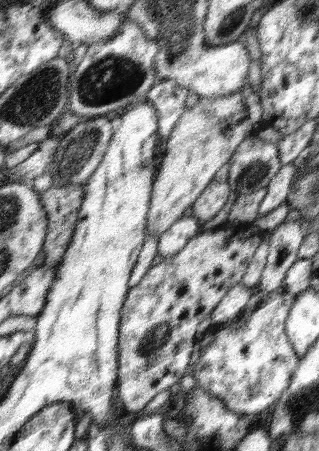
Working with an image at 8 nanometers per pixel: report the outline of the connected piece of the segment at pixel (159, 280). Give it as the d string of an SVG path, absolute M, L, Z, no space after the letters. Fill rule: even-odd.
M244 223L230 229L223 227L198 234L176 255L164 258L161 263L154 265L142 277L142 281L128 292L128 305L123 305L124 325L119 328L120 385L117 387L118 397L129 414L134 416L144 411L146 403L152 397L156 397L160 391L170 389L184 375L186 367L190 365L198 323L204 321L204 317L210 315L214 307L218 307L218 301L222 301L228 291L240 283L248 261L252 259L264 233L253 224Z

